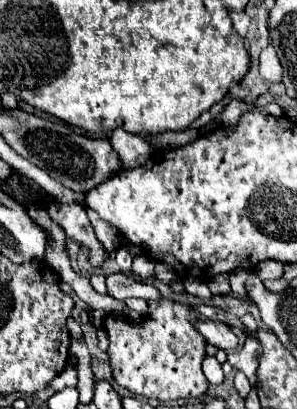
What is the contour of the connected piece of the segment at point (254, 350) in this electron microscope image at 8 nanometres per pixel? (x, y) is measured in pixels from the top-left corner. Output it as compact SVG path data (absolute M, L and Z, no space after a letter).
M243 328L243 334L245 334L243 350L237 354L229 354L227 362L235 370L241 370L249 378L251 386L255 386L255 370L257 370L259 356L261 356L261 342L255 338L255 334L249 334L245 328Z

